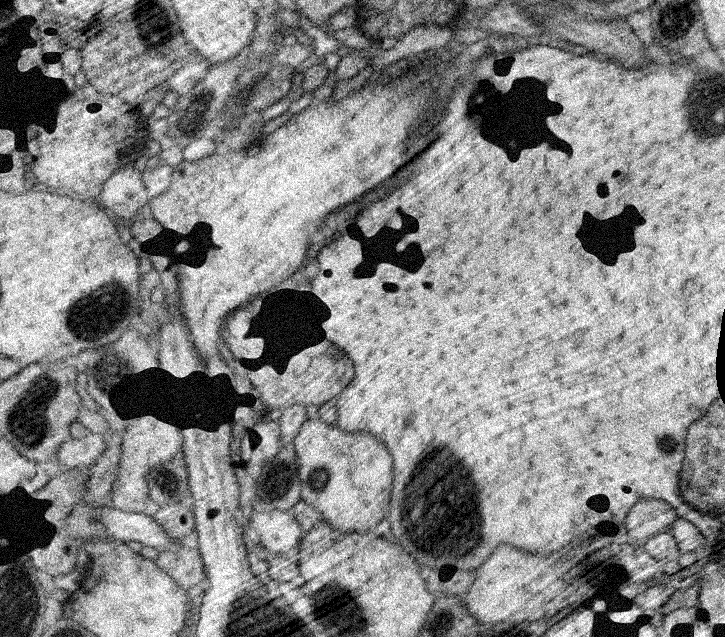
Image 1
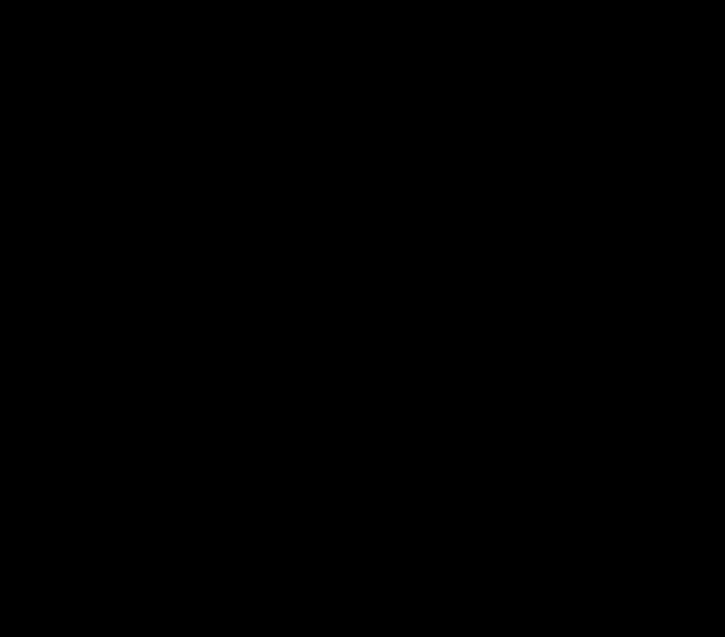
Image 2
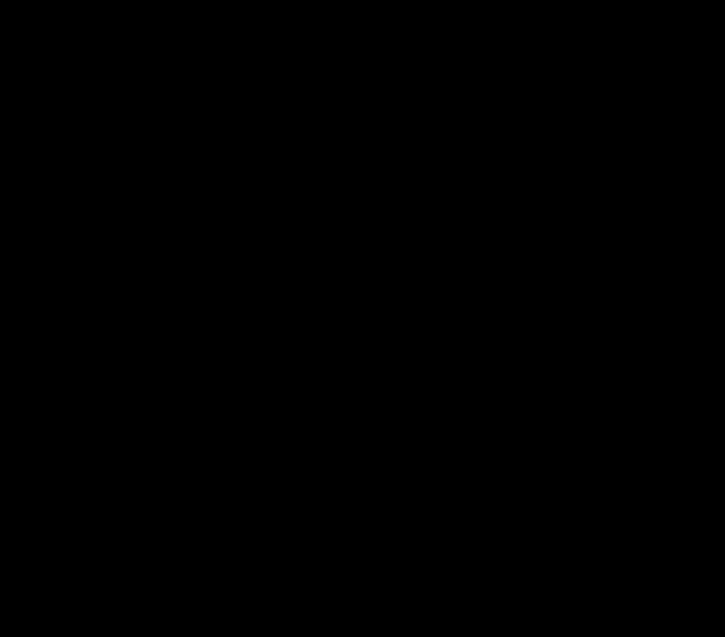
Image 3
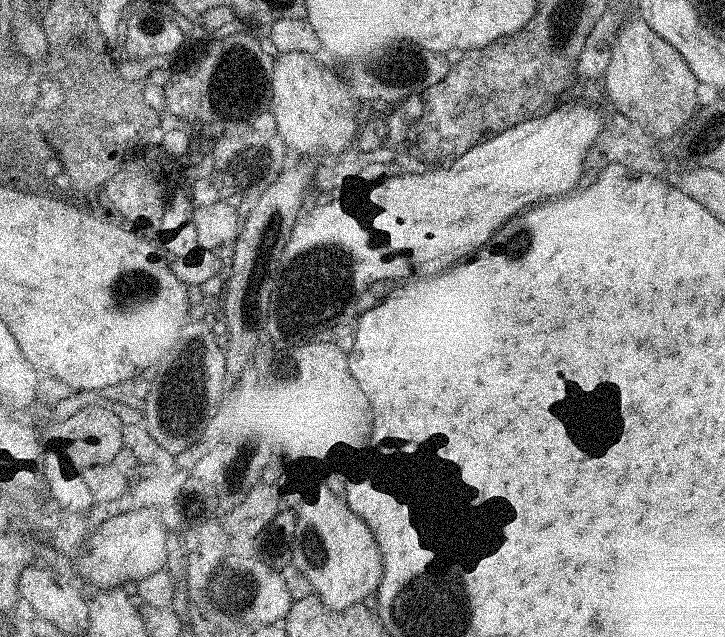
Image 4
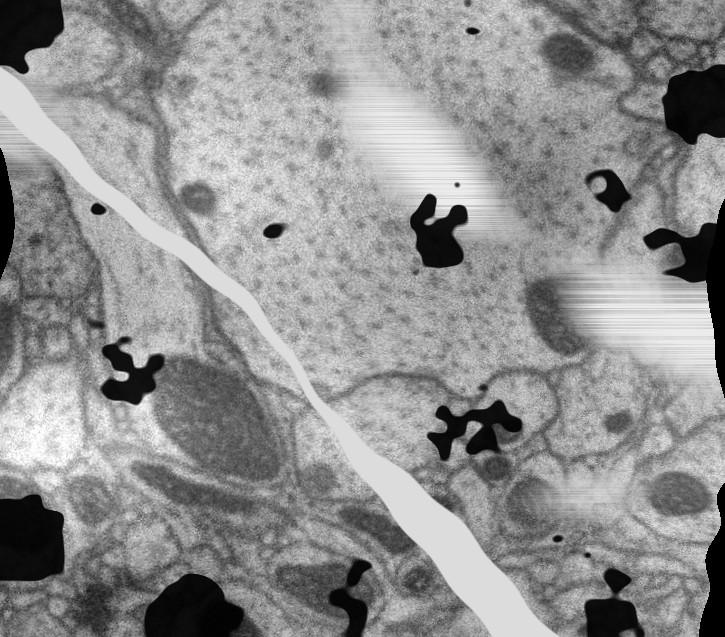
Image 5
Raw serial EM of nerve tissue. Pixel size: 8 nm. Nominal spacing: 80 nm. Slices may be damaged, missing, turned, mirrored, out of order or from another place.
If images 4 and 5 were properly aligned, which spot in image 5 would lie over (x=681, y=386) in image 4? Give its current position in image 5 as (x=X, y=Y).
(x=349, y=48)

